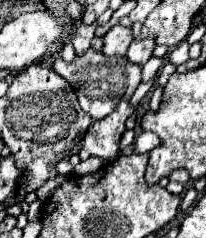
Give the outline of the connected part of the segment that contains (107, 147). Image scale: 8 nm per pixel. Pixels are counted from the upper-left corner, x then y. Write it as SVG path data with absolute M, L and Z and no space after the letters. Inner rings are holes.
M121 100L117 110L113 110L107 118L93 122L87 134L81 140L81 148L87 150L91 156L101 160L111 160L119 154L119 140L125 132L125 120L135 112L135 106L129 100Z

